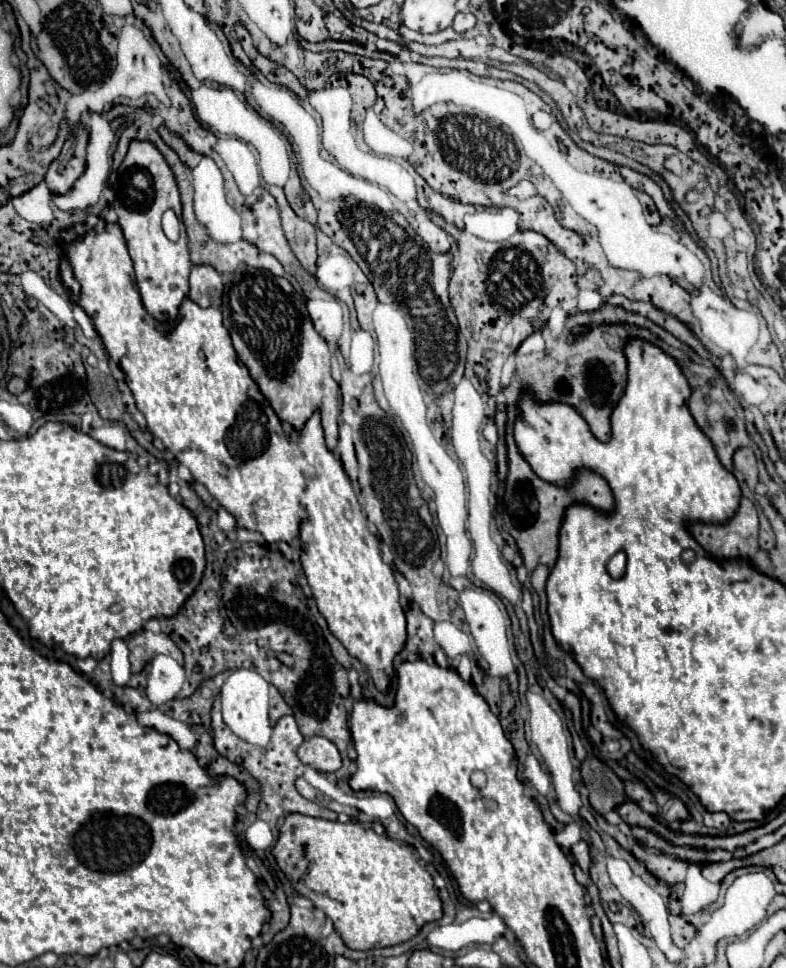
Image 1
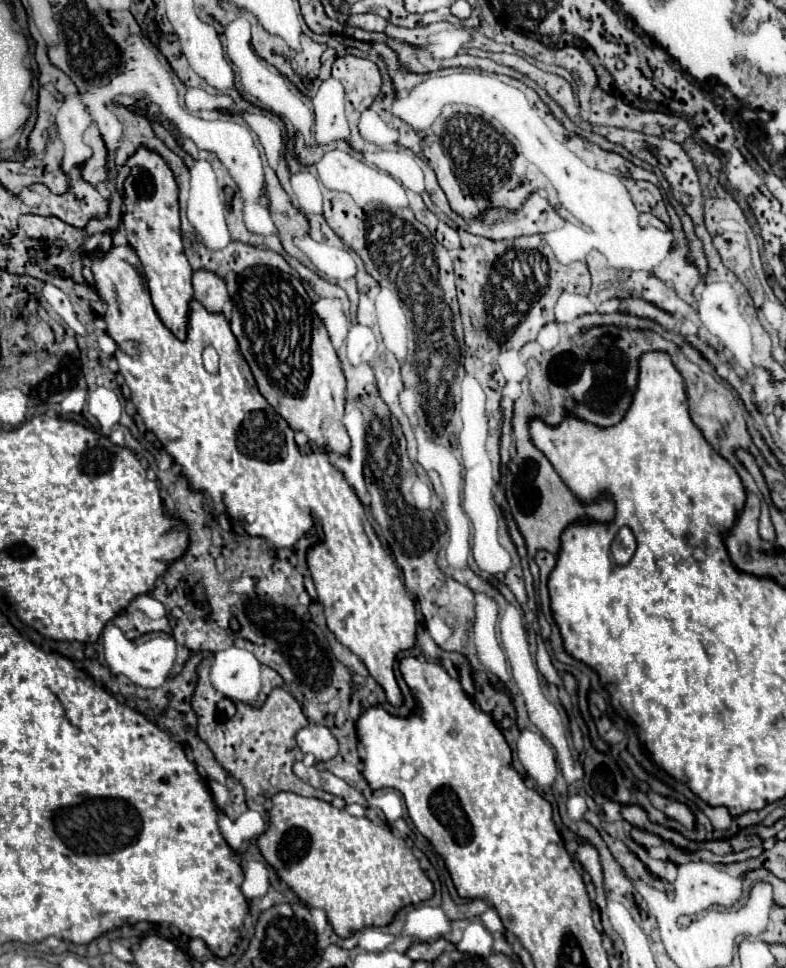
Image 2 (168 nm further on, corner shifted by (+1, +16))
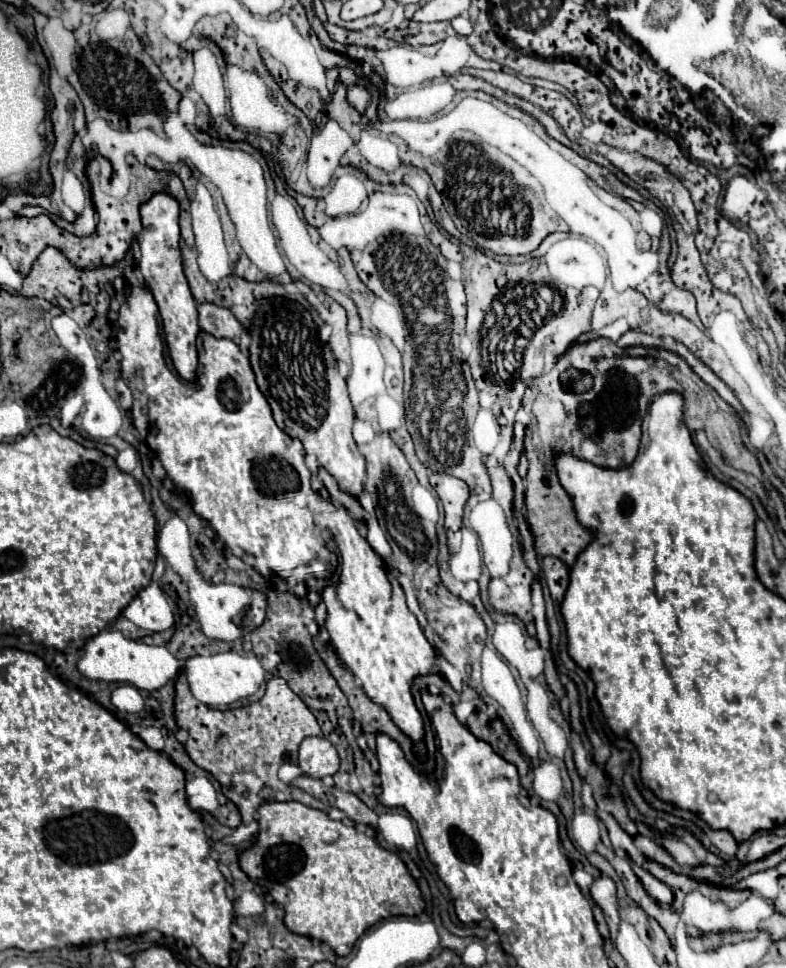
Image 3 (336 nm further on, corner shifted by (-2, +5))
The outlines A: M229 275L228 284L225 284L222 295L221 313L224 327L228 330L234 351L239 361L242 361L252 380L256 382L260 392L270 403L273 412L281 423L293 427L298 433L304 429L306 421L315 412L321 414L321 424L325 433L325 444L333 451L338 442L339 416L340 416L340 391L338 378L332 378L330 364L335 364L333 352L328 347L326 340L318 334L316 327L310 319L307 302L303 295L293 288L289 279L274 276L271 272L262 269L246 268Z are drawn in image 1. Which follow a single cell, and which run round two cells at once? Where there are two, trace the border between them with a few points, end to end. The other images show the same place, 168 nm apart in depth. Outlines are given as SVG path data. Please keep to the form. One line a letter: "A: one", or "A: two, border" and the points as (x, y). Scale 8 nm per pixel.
A: one

